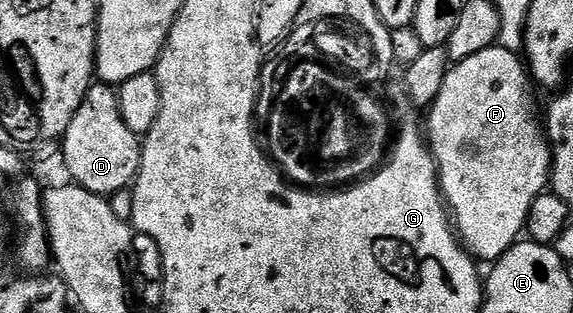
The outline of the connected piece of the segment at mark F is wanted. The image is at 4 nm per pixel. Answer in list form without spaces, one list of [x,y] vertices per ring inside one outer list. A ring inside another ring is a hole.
[[[498,44],[456,63],[447,72],[443,88],[439,88],[439,96],[428,111],[427,145],[437,162],[441,197],[452,215],[451,221],[462,246],[482,263],[496,262],[517,245],[525,234],[525,221],[531,212],[531,204],[535,204],[540,194],[546,193],[551,182],[553,151],[542,115],[541,118],[537,115],[532,89],[526,63],[514,51]]]

